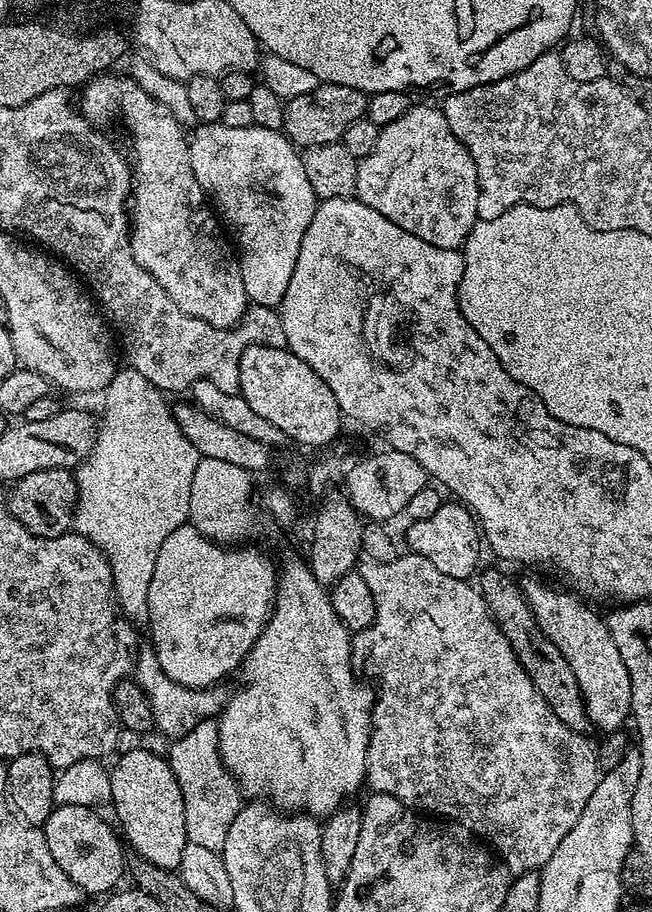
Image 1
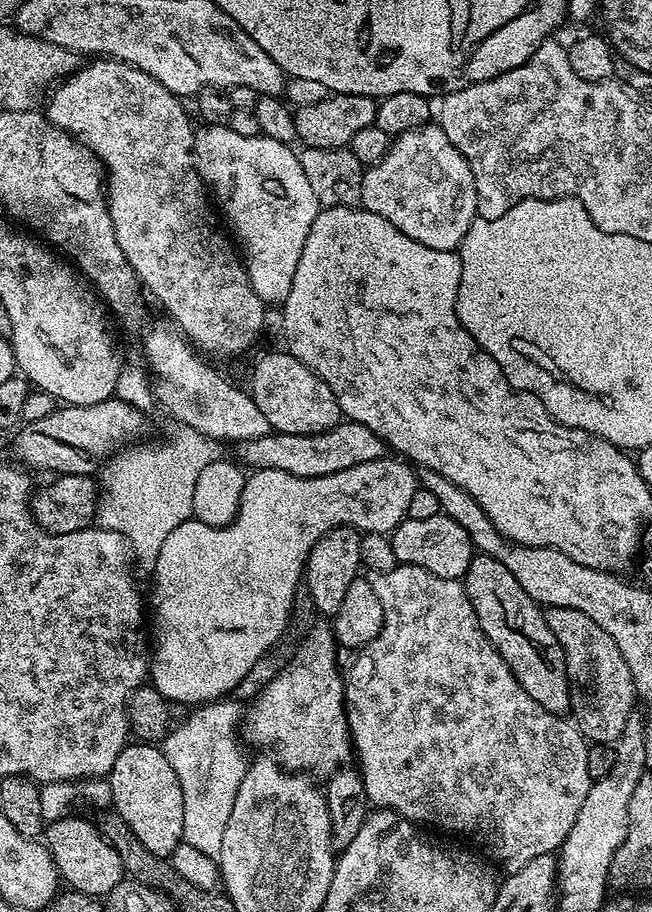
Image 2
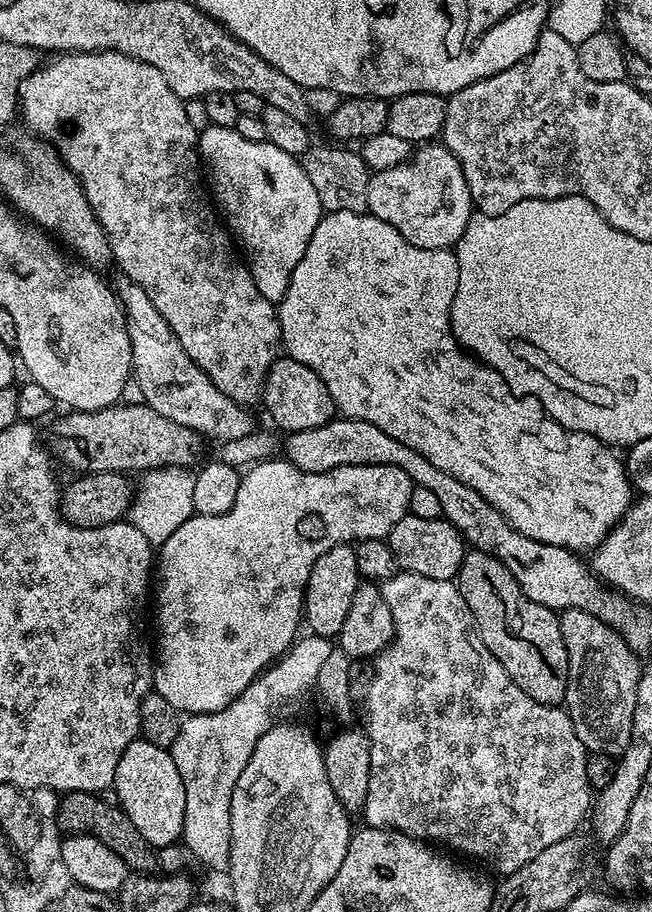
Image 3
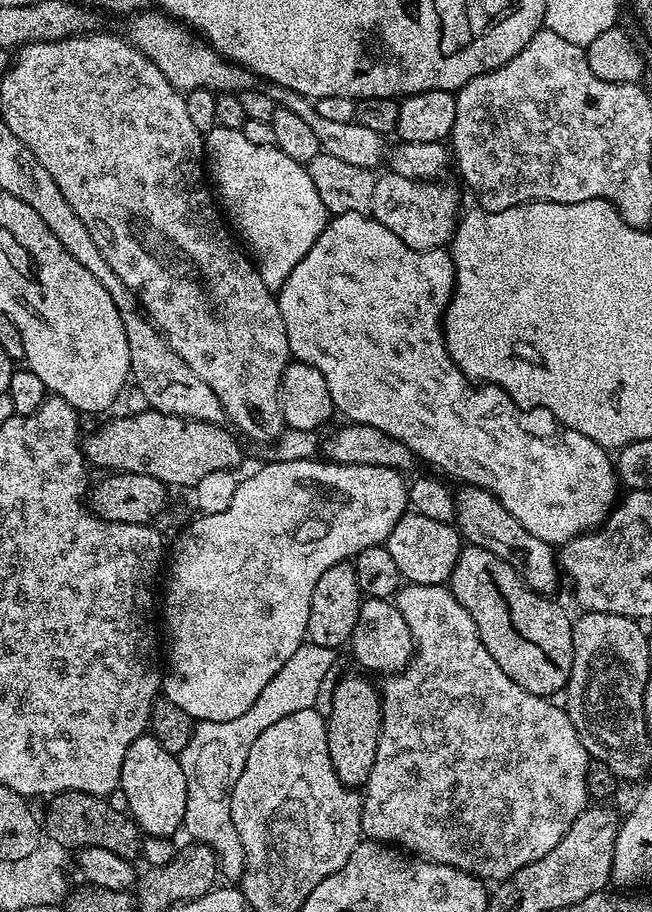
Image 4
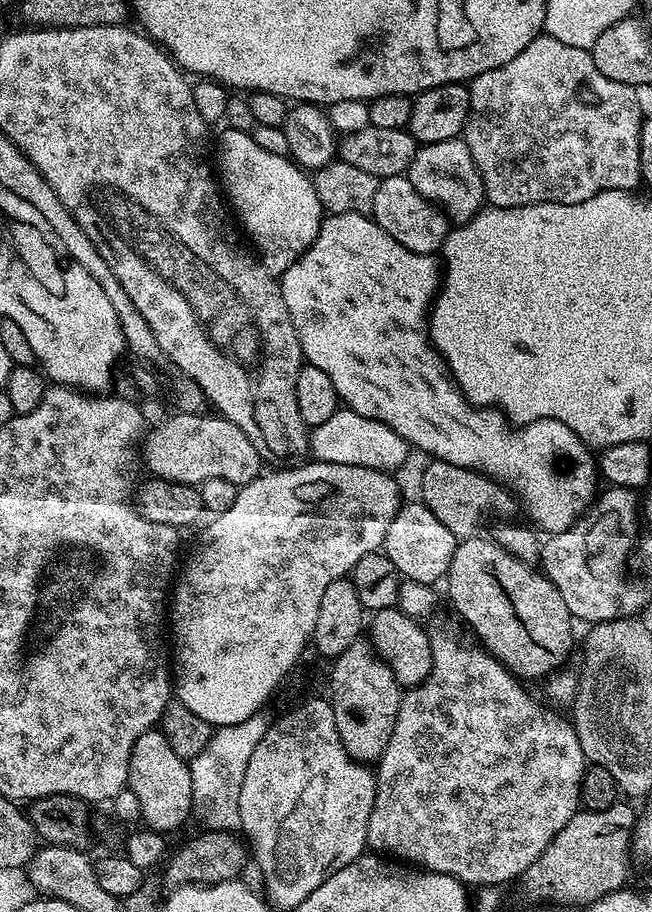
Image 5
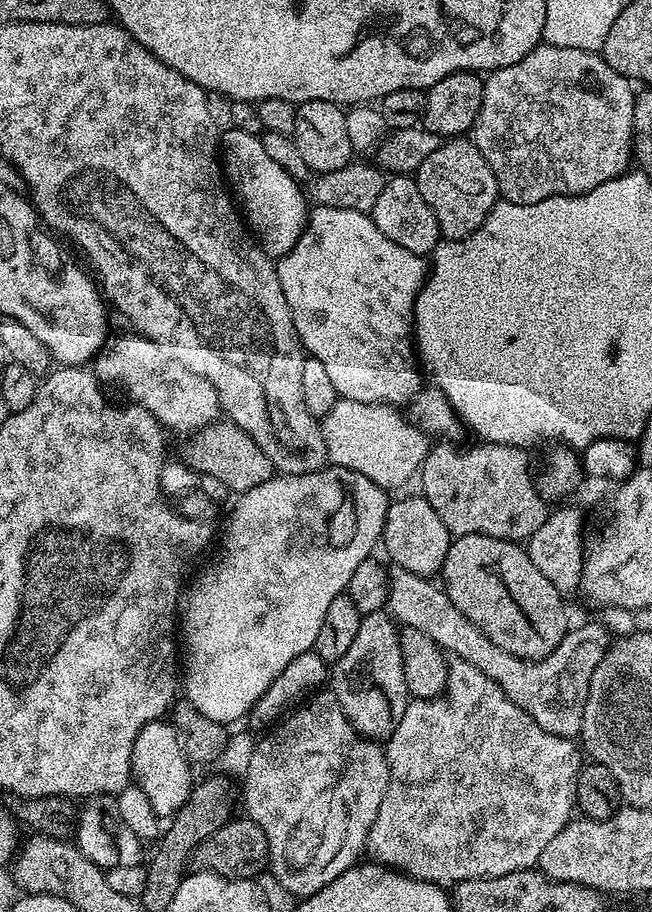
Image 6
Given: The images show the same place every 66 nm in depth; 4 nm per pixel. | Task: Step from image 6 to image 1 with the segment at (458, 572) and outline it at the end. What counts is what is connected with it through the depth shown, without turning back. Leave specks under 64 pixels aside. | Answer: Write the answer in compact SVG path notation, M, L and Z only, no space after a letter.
M496 568L483 572L481 571L478 576L480 595L488 603L492 617L495 618L504 637L510 642L518 662L522 662L526 674L530 674L530 682L534 682L538 694L546 698L546 706L554 710L554 718L558 718L558 722L562 722L575 732L587 733L590 725L584 695L578 686L578 678L574 678L570 662L562 658L562 650L558 650L558 646L554 646L554 642L550 642L550 638L542 634L527 600L522 595L521 585L515 584L506 573L499 572Z

